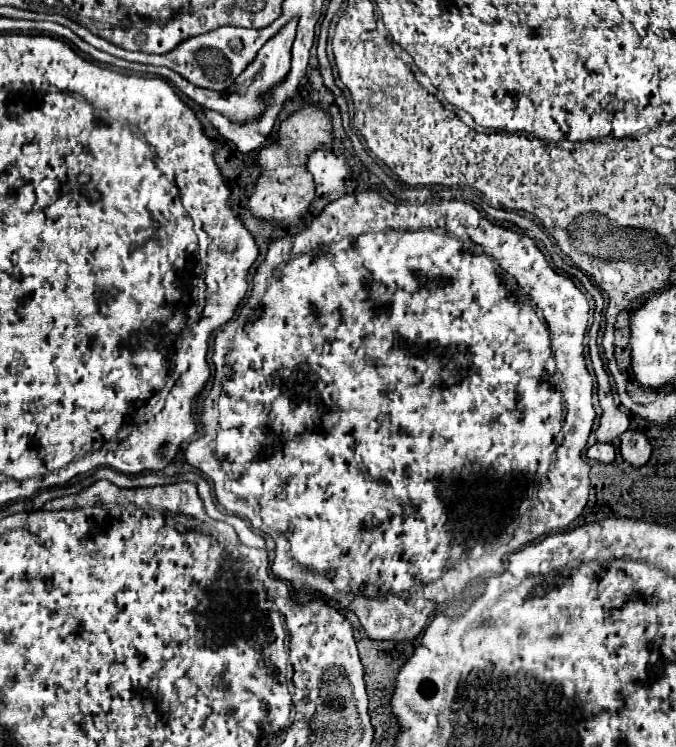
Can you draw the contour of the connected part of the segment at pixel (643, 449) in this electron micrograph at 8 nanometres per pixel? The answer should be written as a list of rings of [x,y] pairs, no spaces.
[[[626,430],[622,436],[620,436],[622,444],[620,444],[620,452],[622,452],[622,458],[634,466],[642,466],[648,462],[650,458],[650,452],[652,452],[652,446],[646,438],[644,432],[640,430]]]

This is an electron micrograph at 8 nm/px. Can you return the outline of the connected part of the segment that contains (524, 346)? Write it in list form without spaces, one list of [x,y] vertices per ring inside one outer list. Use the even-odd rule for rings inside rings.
[[[370,190],[330,202],[310,228],[272,242],[260,270],[255,274],[260,290],[262,284],[264,288],[268,284],[268,290],[262,294],[264,302],[260,298],[260,306],[256,306],[256,310],[238,314],[236,320],[230,320],[216,332],[212,348],[214,384],[204,400],[202,430],[184,454],[190,466],[198,468],[212,480],[216,498],[228,514],[242,516],[253,528],[267,533],[275,542],[286,542],[290,546],[286,557],[274,558],[271,571],[278,578],[292,582],[298,594],[318,594],[338,602],[342,608],[348,608],[360,618],[362,628],[372,640],[408,642],[426,628],[430,616],[440,604],[444,610],[452,604],[460,606],[480,580],[504,572],[504,558],[508,558],[508,554],[538,540],[540,536],[564,530],[582,514],[590,492],[590,460],[582,456],[582,450],[586,448],[588,434],[596,418],[592,406],[592,378],[584,364],[588,300],[584,292],[576,288],[572,278],[550,268],[530,236],[488,222],[472,204],[466,202],[448,200],[442,204],[392,204],[378,192]],[[388,300],[398,302],[402,308],[396,310]]]

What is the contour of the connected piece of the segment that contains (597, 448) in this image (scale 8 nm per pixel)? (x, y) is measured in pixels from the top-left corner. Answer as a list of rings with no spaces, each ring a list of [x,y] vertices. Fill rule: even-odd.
[[[596,442],[594,446],[588,448],[588,458],[592,460],[600,460],[600,462],[612,462],[614,456],[616,456],[616,450],[612,444],[602,444],[602,442]]]

